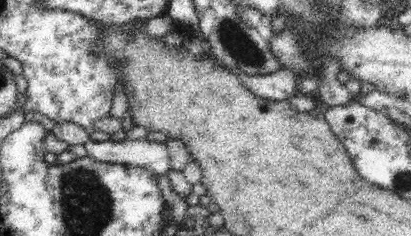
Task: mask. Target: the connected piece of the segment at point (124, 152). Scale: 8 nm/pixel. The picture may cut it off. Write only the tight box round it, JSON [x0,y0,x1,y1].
[87,137,171,176]

